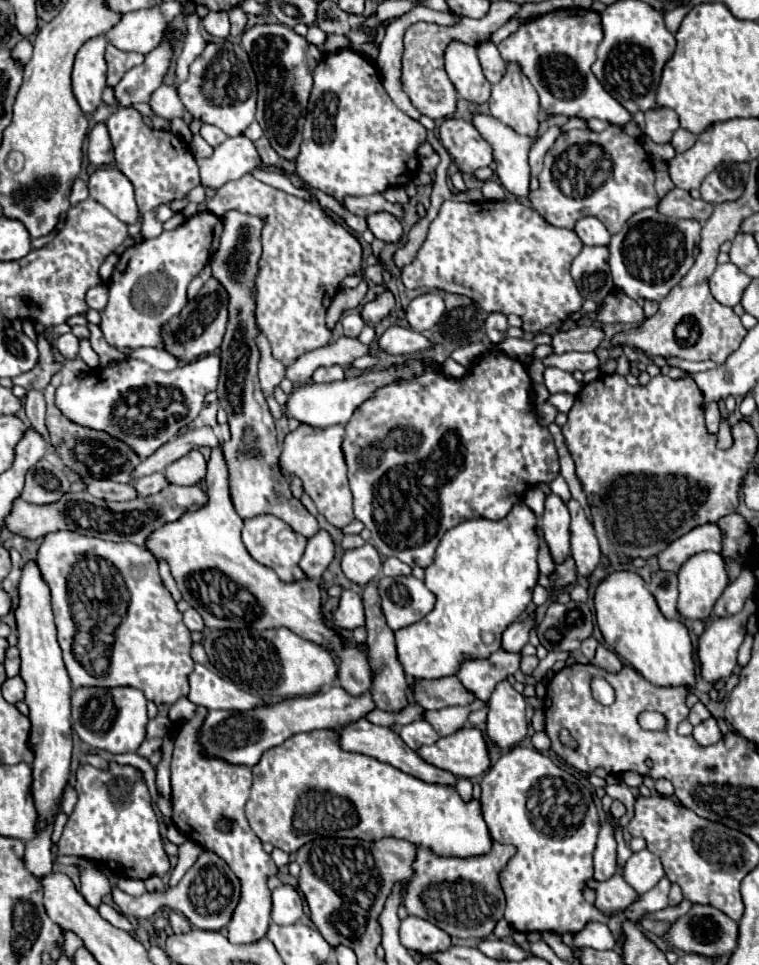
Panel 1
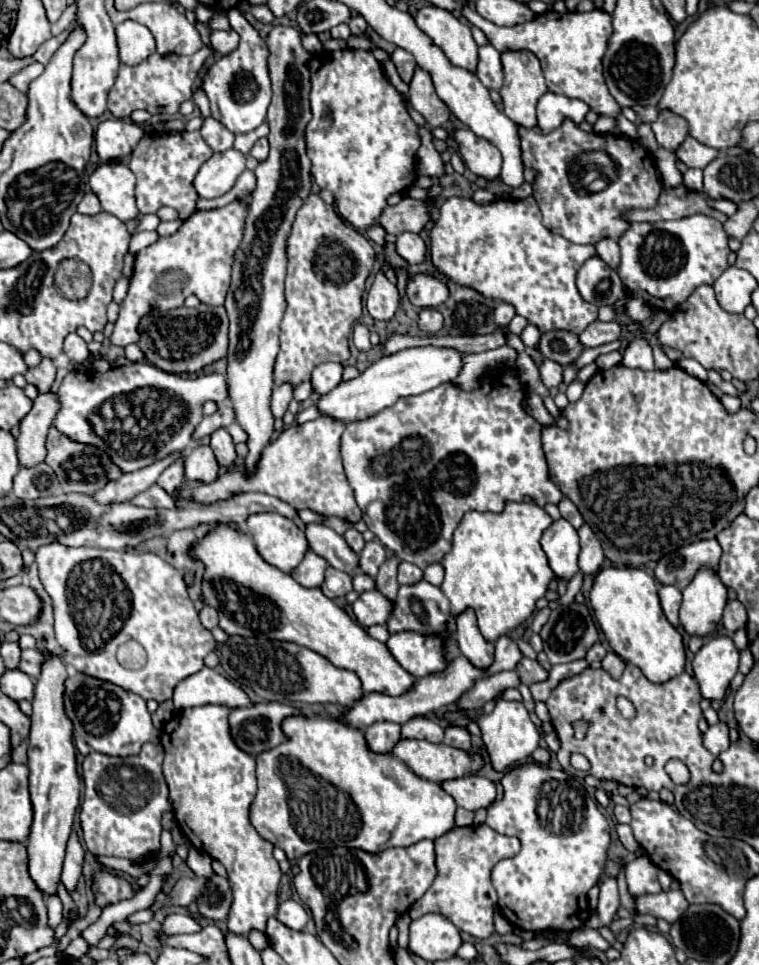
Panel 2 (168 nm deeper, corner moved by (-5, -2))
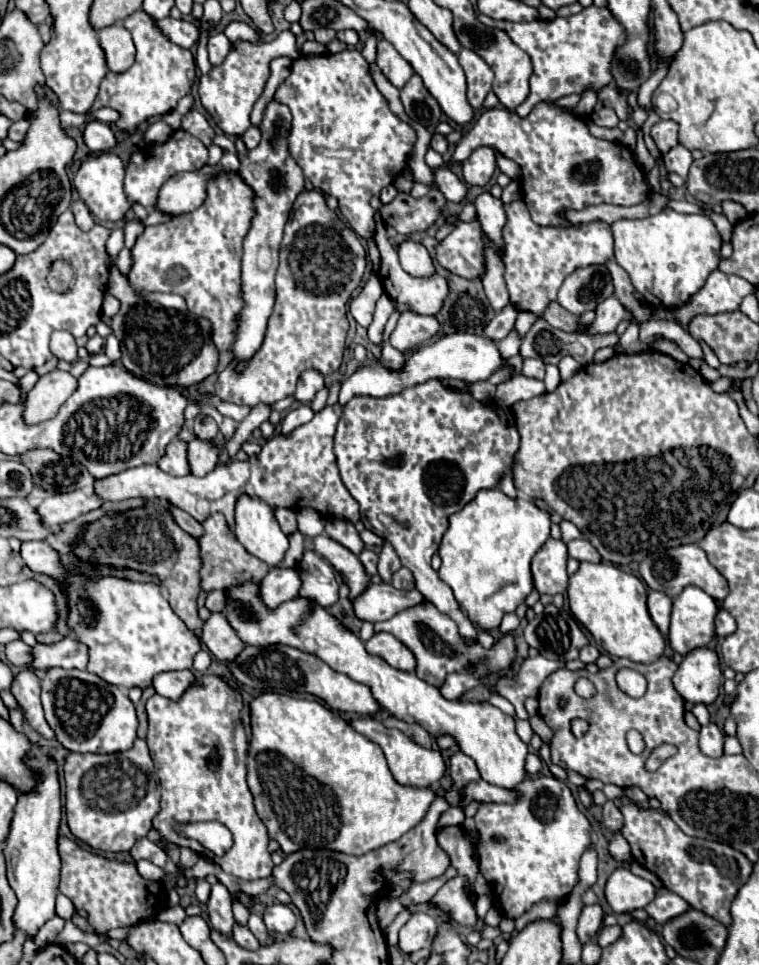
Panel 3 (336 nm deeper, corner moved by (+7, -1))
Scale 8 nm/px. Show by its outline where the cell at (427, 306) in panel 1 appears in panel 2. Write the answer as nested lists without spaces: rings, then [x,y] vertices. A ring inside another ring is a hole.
[[[422,309],[420,319],[418,319],[418,327],[426,335],[432,335],[442,329],[442,315],[436,309]]]

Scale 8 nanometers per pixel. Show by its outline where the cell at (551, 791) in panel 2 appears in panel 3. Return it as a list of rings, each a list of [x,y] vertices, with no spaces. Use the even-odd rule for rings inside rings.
[[[526,776],[518,786],[518,800],[512,804],[480,804],[474,822],[480,834],[478,856],[480,872],[486,882],[494,888],[494,906],[506,918],[520,918],[540,900],[564,900],[570,890],[578,884],[578,862],[586,852],[586,846],[592,846],[592,826],[588,818],[580,812],[576,798],[570,788],[554,776]],[[494,836],[502,836],[504,842],[494,842]]]

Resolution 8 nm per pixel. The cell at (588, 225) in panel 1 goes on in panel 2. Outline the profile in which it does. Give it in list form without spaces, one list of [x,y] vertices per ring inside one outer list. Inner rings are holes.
[[[608,237],[600,239],[596,243],[596,249],[598,249],[598,257],[602,261],[606,261],[612,269],[618,269],[618,265],[620,265],[620,247],[614,239],[608,239]]]

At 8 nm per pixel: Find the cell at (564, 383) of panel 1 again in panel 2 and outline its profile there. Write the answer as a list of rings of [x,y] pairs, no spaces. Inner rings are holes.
[[[544,359],[542,365],[540,365],[540,377],[542,377],[542,383],[544,383],[548,389],[558,387],[558,385],[562,383],[562,365]]]

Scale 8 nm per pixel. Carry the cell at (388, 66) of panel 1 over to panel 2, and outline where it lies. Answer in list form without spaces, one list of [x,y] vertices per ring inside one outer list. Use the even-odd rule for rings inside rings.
[[[420,127],[422,147],[418,149],[418,173],[428,177],[442,177],[446,173],[446,165],[440,159],[440,153],[432,145],[432,133],[426,127]]]

